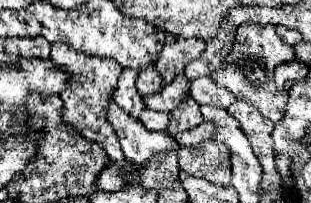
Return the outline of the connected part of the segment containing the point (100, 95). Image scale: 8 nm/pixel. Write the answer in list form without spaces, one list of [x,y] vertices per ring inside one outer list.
[[[52,43],[50,57],[52,57],[52,61],[56,61],[56,65],[60,65],[64,71],[68,71],[72,75],[72,85],[66,89],[64,95],[60,95],[60,99],[64,101],[64,109],[62,109],[64,123],[70,125],[72,129],[76,129],[76,133],[80,133],[84,139],[100,143],[106,149],[112,163],[122,161],[124,153],[120,149],[116,131],[106,121],[106,107],[108,107],[108,101],[112,99],[112,93],[116,89],[116,81],[122,71],[120,63],[108,57],[84,55],[68,45],[62,45],[62,43]]]

